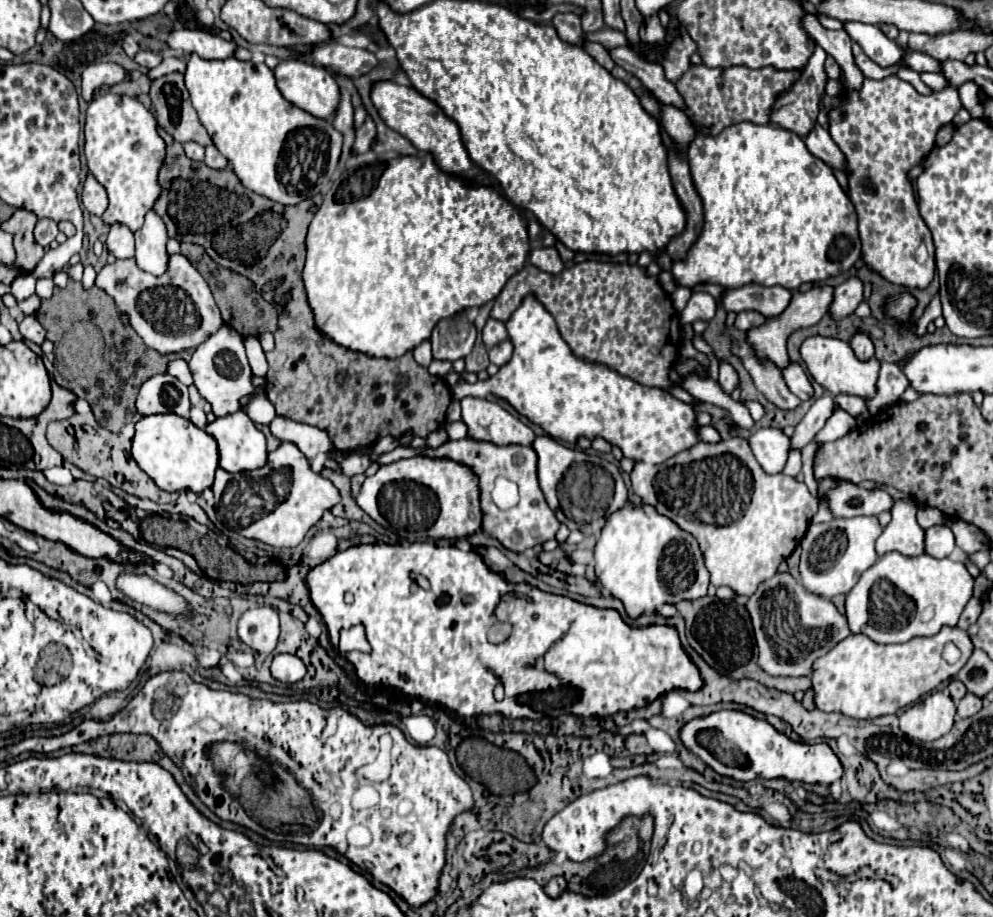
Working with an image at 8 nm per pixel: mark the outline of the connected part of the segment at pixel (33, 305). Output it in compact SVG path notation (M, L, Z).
M32 294L30 298L18 302L18 308L20 308L20 312L22 312L24 316L26 316L26 314L36 314L38 306L40 306L40 298L38 298L36 294Z

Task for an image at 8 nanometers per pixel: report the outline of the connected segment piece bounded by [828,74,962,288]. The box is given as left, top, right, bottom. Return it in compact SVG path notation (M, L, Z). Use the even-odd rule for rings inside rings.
M892 74L882 80L864 80L860 90L844 90L840 104L828 112L828 132L846 162L846 196L858 214L862 262L892 284L926 288L934 278L932 236L918 214L908 170L924 162L934 148L936 132L950 124L960 108L962 102L954 86L924 96ZM922 242L928 248L928 260L918 264L914 252Z

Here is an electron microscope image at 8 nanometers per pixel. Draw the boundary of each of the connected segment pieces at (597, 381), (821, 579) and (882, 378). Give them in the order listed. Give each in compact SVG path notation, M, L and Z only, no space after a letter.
M528 294L512 312L506 320L506 328L514 344L512 360L486 382L458 382L450 388L452 400L462 400L466 396L486 398L486 394L492 392L508 400L518 414L526 416L550 436L562 438L568 444L576 444L580 436L588 440L604 438L618 446L626 458L636 462L660 464L698 442L694 424L696 414L686 402L676 400L660 388L648 388L624 378L606 366L576 358L562 340L552 314L534 294Z
M876 516L860 518L834 518L826 524L810 524L806 536L802 538L802 556L800 556L800 582L802 586L822 598L834 598L838 594L848 594L860 574L868 570L878 554L874 550L876 538L880 536L882 526Z
M882 364L880 368L880 376L878 376L878 392L874 398L866 400L868 410L872 414L880 414L884 412L888 406L894 406L902 392L908 388L908 380L906 376L900 372L900 368L896 364Z

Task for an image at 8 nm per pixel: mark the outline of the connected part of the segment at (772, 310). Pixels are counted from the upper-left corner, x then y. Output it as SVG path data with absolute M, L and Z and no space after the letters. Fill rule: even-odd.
M746 284L740 288L728 288L720 296L720 306L726 312L744 312L744 310L756 310L766 318L772 318L790 302L790 292L782 286L758 286L758 284Z

